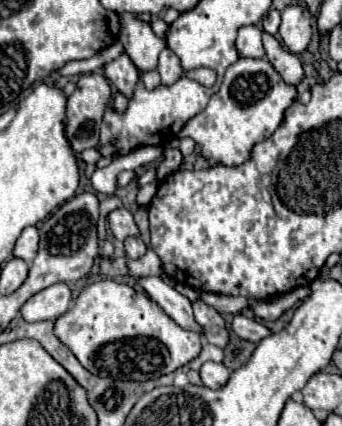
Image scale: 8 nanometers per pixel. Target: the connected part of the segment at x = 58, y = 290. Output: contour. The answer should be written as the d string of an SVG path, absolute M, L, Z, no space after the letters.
M56 283L30 297L22 305L20 315L30 323L44 319L58 319L62 313L66 313L70 301L72 301L72 291L68 289L68 285Z

